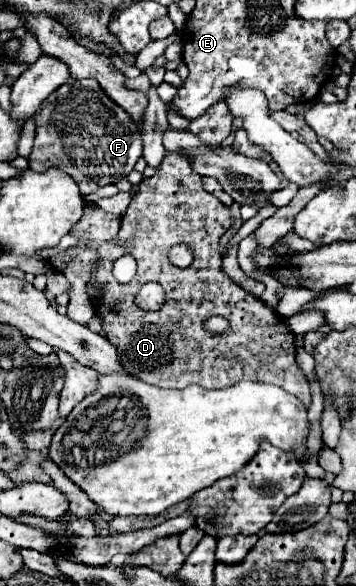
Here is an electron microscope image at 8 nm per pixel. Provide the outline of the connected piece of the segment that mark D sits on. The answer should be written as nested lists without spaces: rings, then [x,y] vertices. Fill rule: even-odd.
[[[168,153],[160,169],[156,171],[156,175],[140,183],[140,191],[132,197],[132,203],[122,217],[118,239],[126,239],[126,245],[118,247],[114,243],[104,243],[100,247],[100,261],[92,277],[98,279],[100,283],[102,299],[96,303],[96,313],[104,321],[106,339],[118,347],[122,355],[120,361],[124,369],[128,371],[128,375],[138,377],[150,385],[168,387],[168,389],[184,389],[196,383],[208,389],[222,389],[222,387],[234,385],[236,381],[266,381],[296,395],[304,403],[304,407],[310,407],[312,393],[302,369],[296,363],[294,333],[258,297],[246,293],[222,271],[222,255],[218,253],[218,239],[230,229],[230,225],[232,225],[230,209],[222,205],[216,197],[212,197],[212,193],[206,193],[202,189],[202,177],[192,171],[184,155]],[[176,243],[188,243],[194,249],[194,263],[188,269],[178,269],[168,261],[168,251]],[[130,251],[134,251],[138,271],[130,283],[120,285],[112,277],[110,267],[114,265],[118,257]],[[144,279],[158,281],[166,289],[166,303],[158,311],[144,311],[134,303],[136,293],[142,287]],[[212,315],[220,315],[228,319],[230,327],[220,335],[206,331],[202,323]]]

